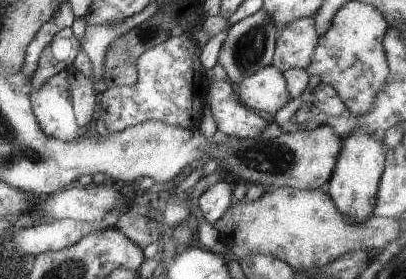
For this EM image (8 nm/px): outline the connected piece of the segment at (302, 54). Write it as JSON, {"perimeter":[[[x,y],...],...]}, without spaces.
{"perimeter":[[[299,17],[285,25],[276,35],[275,54],[271,66],[285,72],[293,68],[309,67],[309,59],[313,57],[313,51],[319,41],[317,27],[313,18]]]}

